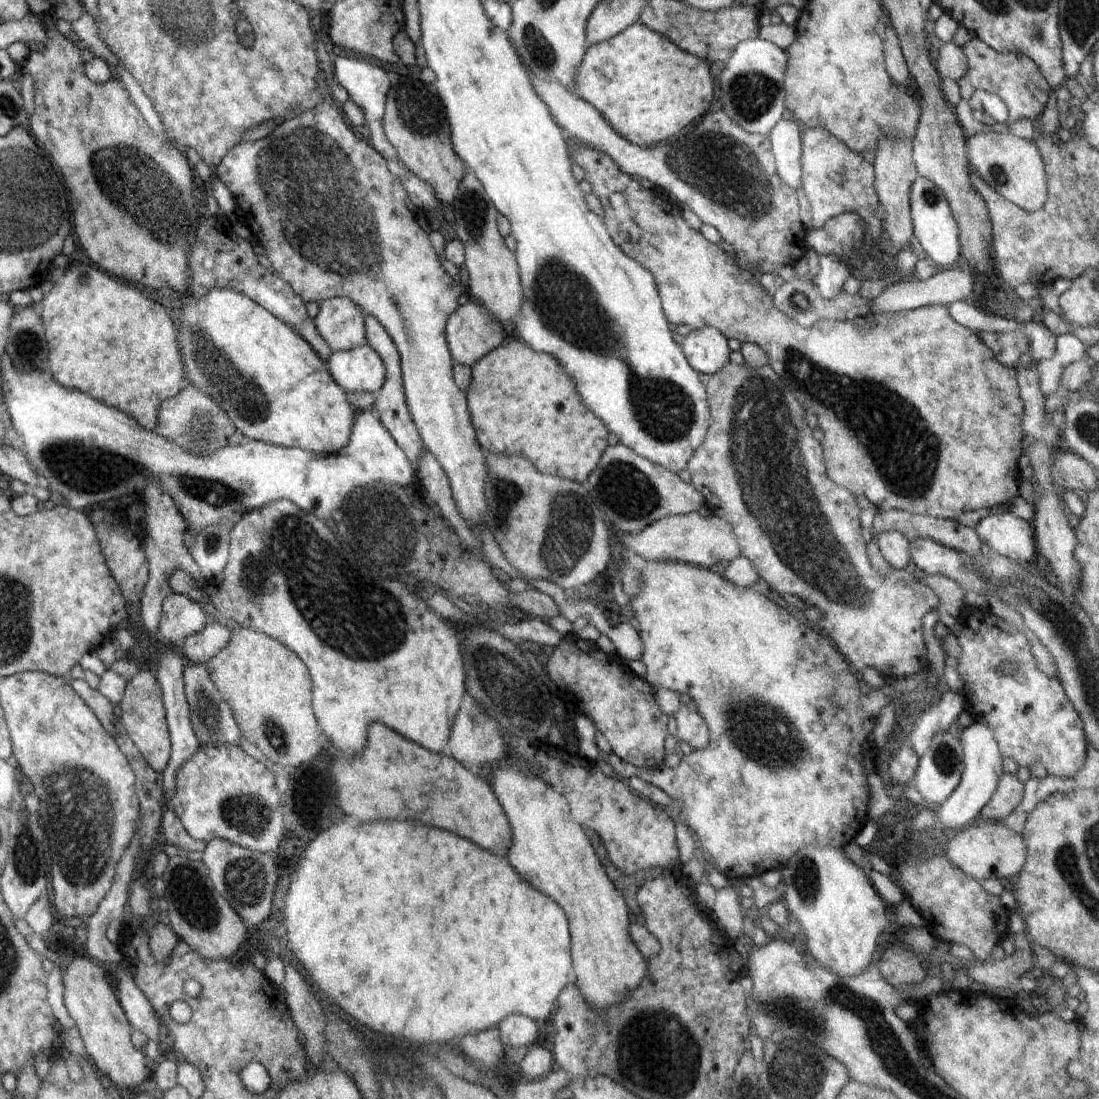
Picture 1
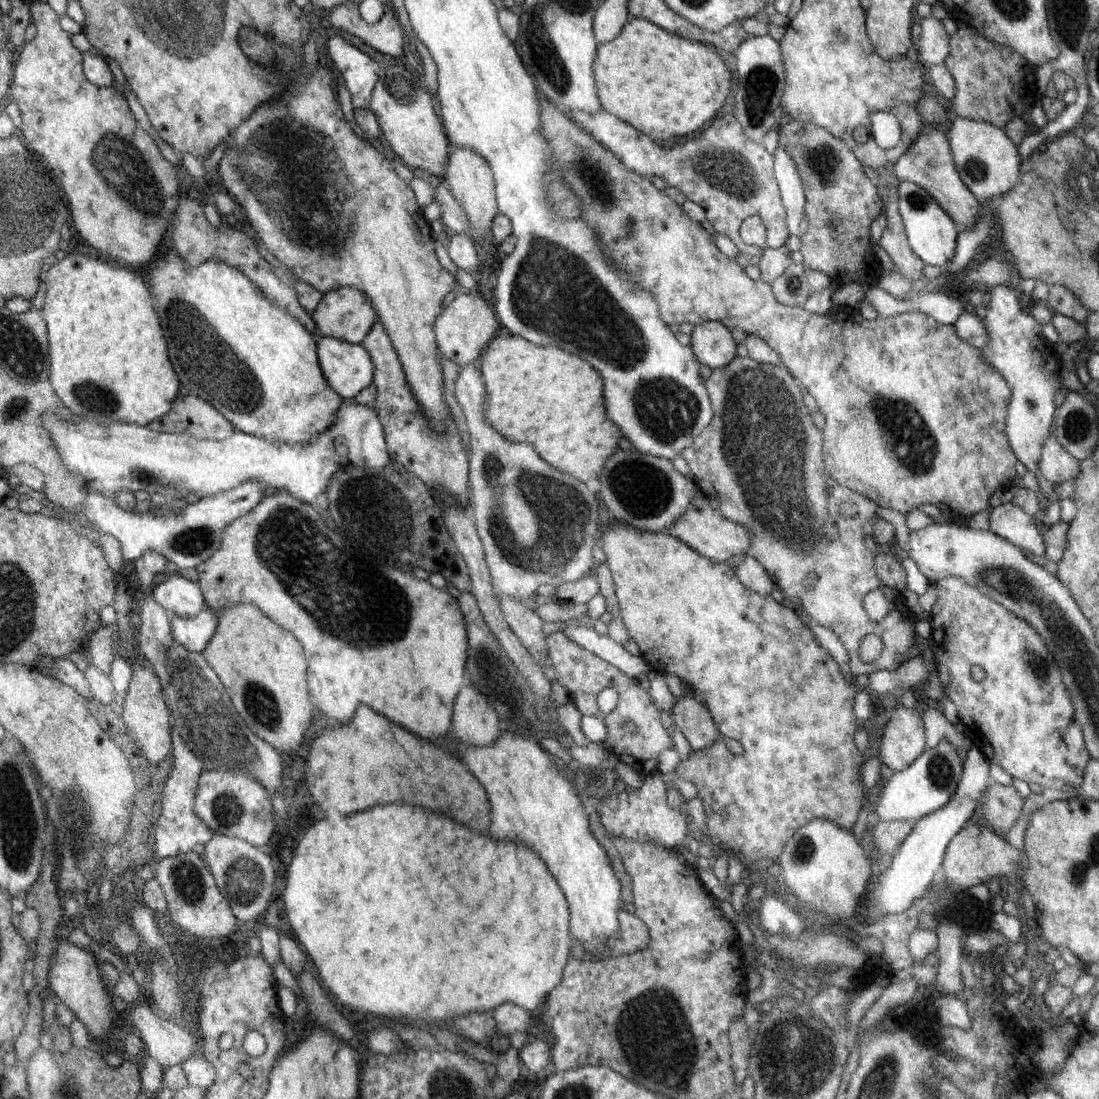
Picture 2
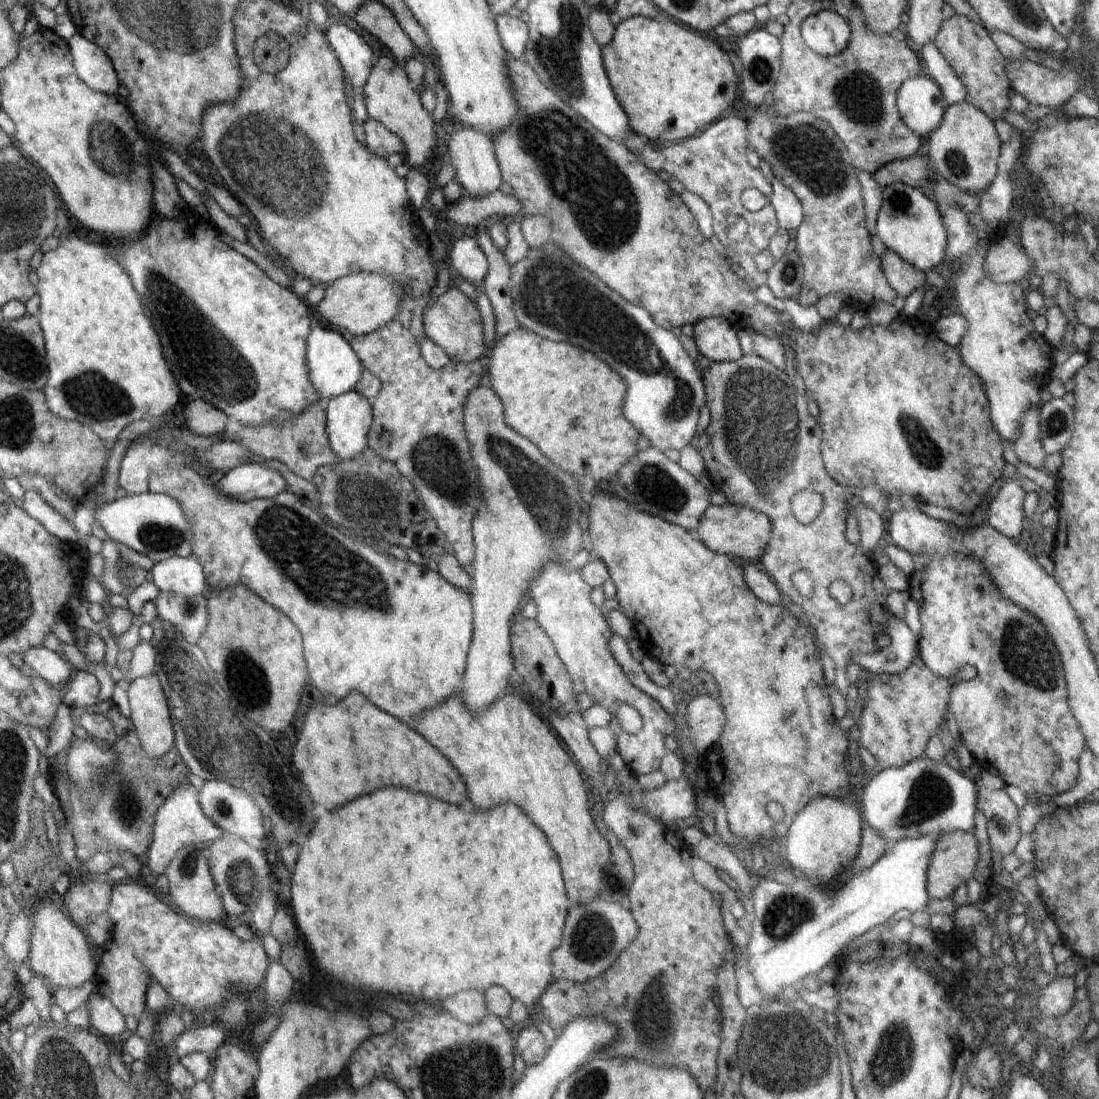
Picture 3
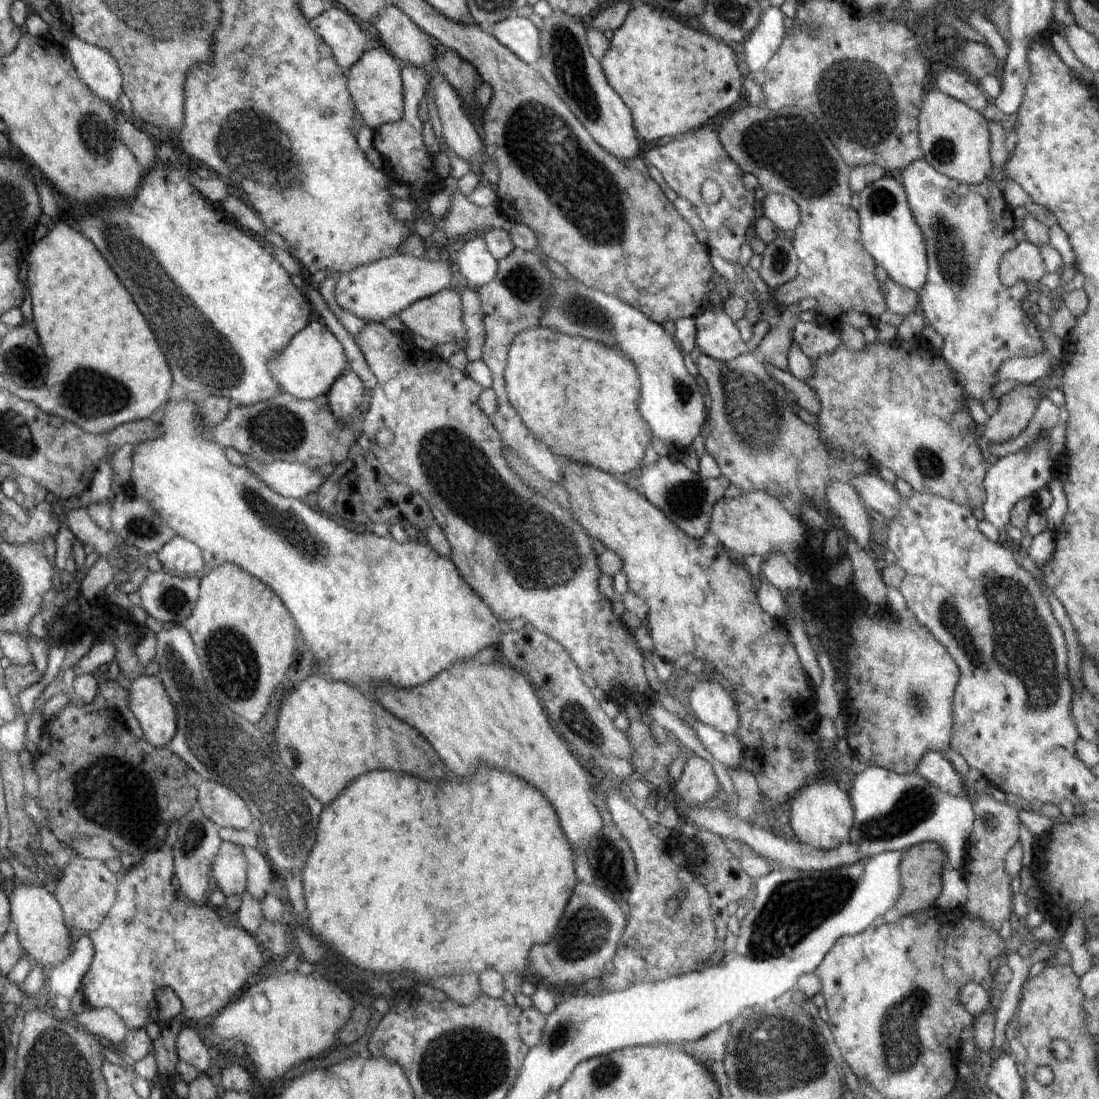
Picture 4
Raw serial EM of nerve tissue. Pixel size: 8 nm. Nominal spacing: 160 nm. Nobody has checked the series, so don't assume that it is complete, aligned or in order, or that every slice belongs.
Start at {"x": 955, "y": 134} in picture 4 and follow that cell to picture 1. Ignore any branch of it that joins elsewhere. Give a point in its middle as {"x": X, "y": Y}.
{"x": 1013, "y": 166}

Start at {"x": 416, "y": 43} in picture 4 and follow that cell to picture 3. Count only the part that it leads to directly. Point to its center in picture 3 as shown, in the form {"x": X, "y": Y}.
{"x": 375, "y": 18}

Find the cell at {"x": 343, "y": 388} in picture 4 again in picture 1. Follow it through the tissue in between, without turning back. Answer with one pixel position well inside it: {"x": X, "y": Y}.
{"x": 87, "y": 453}

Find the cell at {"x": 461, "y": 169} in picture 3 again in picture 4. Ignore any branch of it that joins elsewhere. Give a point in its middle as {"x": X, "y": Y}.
{"x": 461, "y": 136}

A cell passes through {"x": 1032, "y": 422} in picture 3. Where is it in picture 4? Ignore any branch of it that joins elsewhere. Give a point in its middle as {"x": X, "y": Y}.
{"x": 1017, "y": 409}

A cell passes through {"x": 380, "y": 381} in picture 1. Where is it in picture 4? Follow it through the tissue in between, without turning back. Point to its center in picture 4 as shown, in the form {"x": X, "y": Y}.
{"x": 316, "y": 360}

